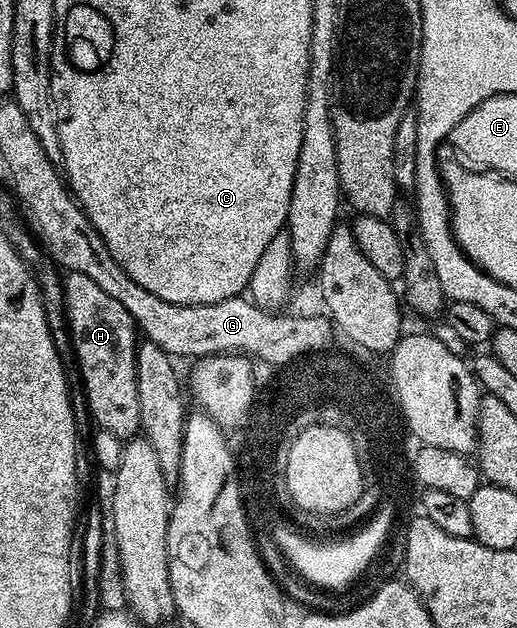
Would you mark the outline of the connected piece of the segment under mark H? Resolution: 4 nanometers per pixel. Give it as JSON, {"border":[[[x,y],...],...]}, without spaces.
{"border":[[[68,273],[64,278],[64,309],[68,312],[68,329],[72,332],[72,349],[80,364],[80,377],[84,380],[84,393],[88,396],[88,409],[100,429],[110,431],[121,439],[132,439],[141,432],[138,375],[136,374],[136,347],[138,328],[136,321],[111,295],[106,295],[93,280],[82,274]]]}

